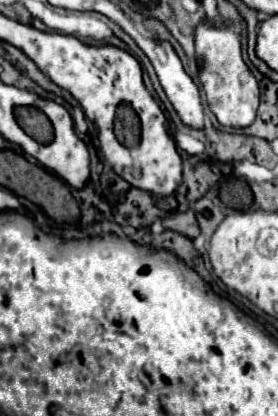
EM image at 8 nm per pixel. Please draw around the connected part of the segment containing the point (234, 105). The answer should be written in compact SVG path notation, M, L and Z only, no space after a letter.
M201 22L195 30L195 50L197 50L197 66L199 80L207 94L207 102L211 112L223 126L245 128L255 120L259 106L259 84L247 64L243 62L241 50L241 30L229 22L225 26L213 26L209 22Z

